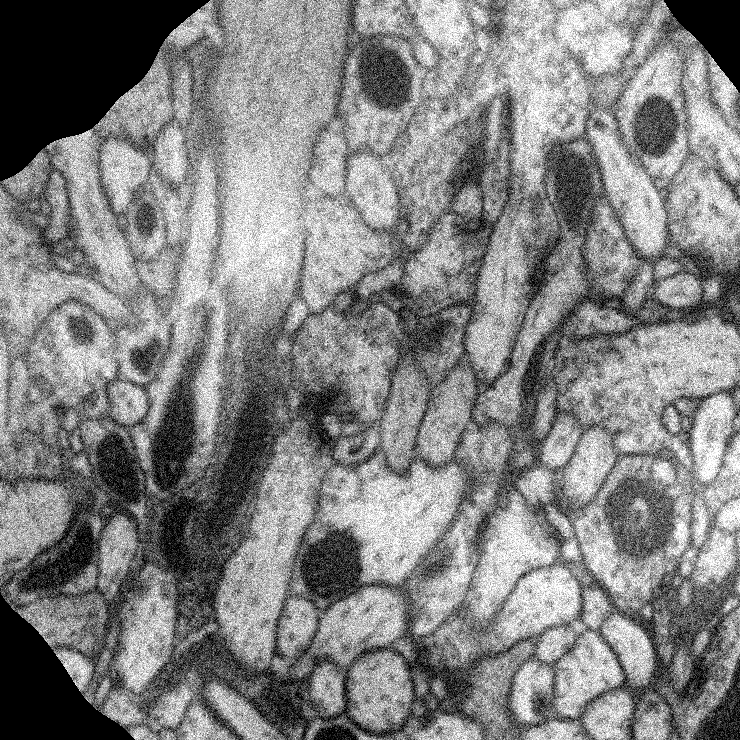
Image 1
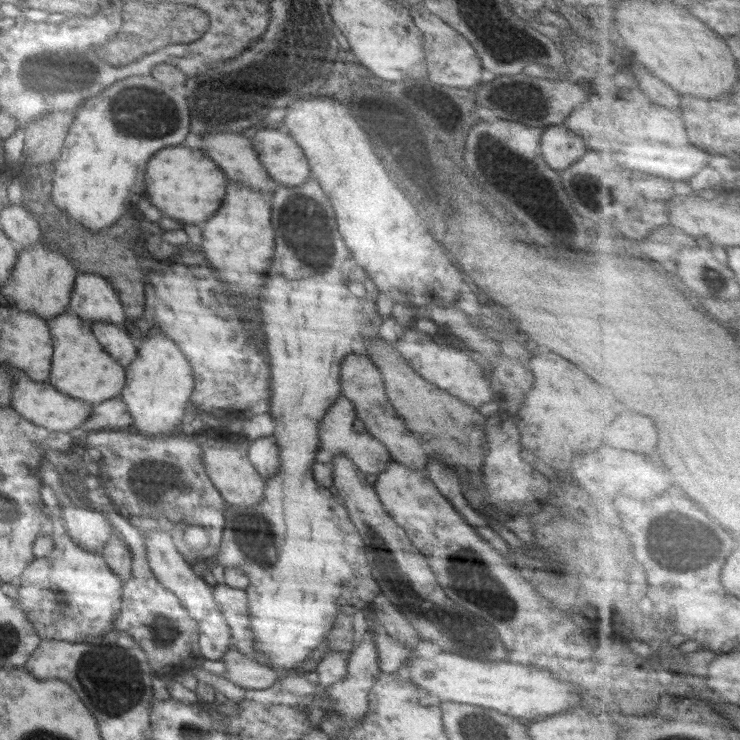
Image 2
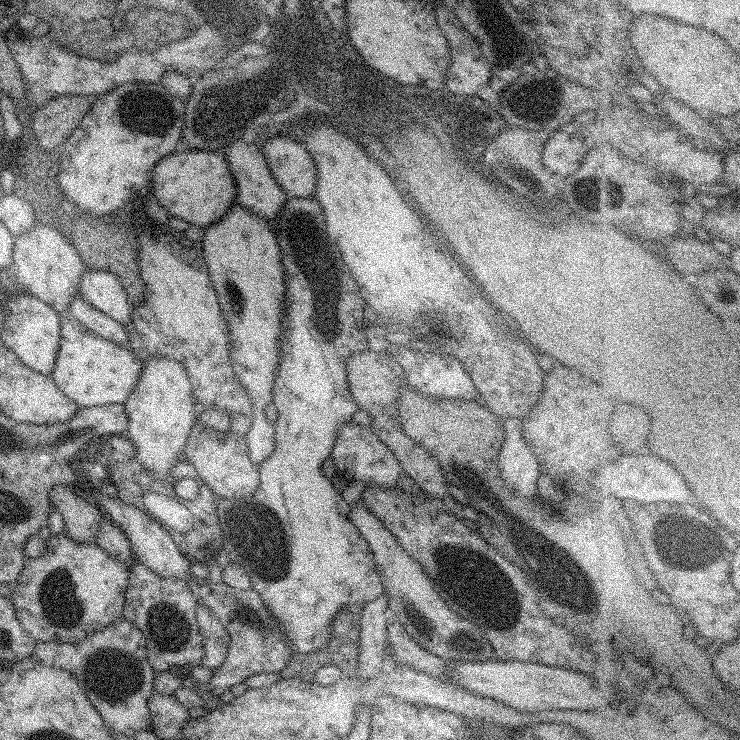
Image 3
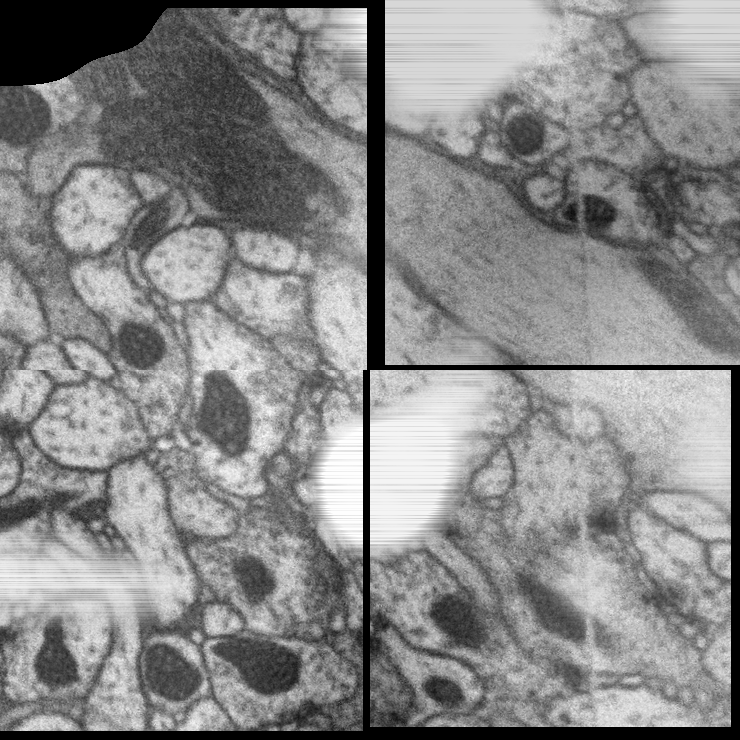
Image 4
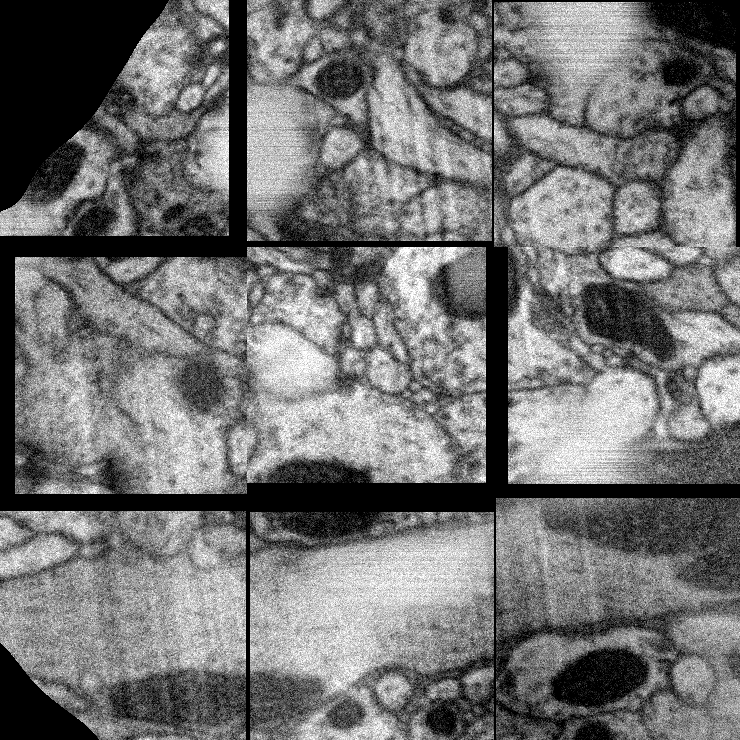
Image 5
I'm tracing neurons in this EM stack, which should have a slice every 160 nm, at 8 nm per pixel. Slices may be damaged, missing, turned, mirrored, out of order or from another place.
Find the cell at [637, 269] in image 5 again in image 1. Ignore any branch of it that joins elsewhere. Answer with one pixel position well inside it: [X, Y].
[530, 701]

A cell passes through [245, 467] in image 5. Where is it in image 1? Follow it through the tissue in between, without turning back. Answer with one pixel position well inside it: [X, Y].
[441, 273]

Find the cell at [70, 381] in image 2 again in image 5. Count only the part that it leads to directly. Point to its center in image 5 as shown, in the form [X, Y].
[564, 215]

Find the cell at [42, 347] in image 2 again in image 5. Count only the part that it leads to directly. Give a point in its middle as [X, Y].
[635, 205]

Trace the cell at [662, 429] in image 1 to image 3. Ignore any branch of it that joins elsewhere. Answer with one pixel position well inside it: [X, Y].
[294, 537]

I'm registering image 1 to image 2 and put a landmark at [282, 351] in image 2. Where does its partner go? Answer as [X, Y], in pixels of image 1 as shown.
[457, 509]

